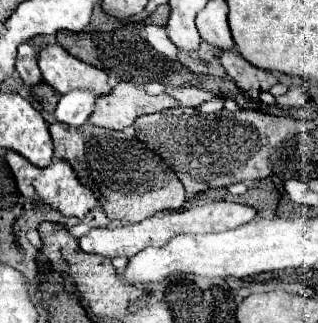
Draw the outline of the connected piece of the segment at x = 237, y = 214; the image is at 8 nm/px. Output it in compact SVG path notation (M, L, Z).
M221 200L221 202L211 202L211 204L205 204L205 206L193 206L189 210L161 212L161 214L145 218L143 222L137 222L137 224L115 226L115 228L91 228L89 234L79 238L79 246L81 246L83 252L91 252L91 254L101 254L101 256L109 256L109 258L115 258L115 256L131 258L147 246L167 244L177 234L221 232L221 230L229 230L229 228L237 228L241 224L247 224L255 216L257 216L257 210L253 206Z

